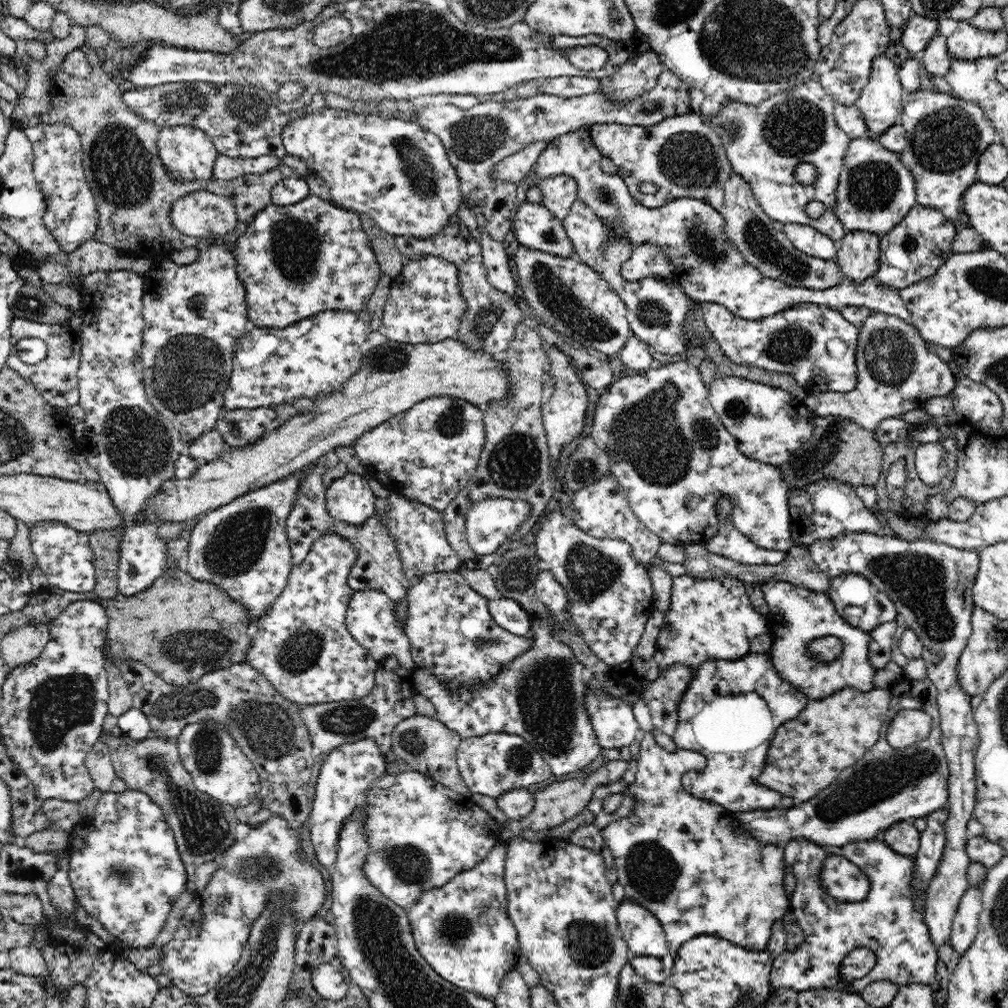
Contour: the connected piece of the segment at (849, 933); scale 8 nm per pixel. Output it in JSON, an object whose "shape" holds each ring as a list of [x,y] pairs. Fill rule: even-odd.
{"shape":[[[879,837],[872,840],[860,840],[851,842],[844,846],[818,846],[805,838],[800,840],[790,840],[783,849],[785,865],[790,866],[796,886],[790,898],[790,912],[795,914],[800,928],[802,928],[805,939],[796,951],[790,953],[785,951],[782,956],[786,958],[784,964],[776,964],[771,970],[769,992],[791,988],[796,992],[802,990],[814,990],[814,988],[837,987],[838,970],[842,959],[858,948],[868,948],[876,955],[876,963],[873,969],[864,977],[851,982],[851,990],[861,993],[866,986],[877,980],[892,981],[895,985],[907,985],[914,982],[930,985],[936,974],[936,965],[939,963],[938,948],[931,941],[928,927],[924,924],[923,913],[919,908],[915,908],[913,896],[911,896],[911,880],[916,872],[916,862],[914,856],[904,856],[896,854],[885,841]],[[830,855],[844,856],[853,864],[858,866],[870,881],[870,890],[867,897],[860,902],[842,902],[833,899],[826,893],[822,883],[817,882],[821,876],[824,862]]]}

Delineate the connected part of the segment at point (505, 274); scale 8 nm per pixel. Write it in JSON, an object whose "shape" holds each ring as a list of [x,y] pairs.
{"shape":[[[478,225],[478,232],[480,233],[481,256],[484,267],[487,269],[489,284],[498,291],[521,300],[520,296],[516,296],[516,284],[512,278],[508,256],[502,242],[492,239],[483,226]]]}

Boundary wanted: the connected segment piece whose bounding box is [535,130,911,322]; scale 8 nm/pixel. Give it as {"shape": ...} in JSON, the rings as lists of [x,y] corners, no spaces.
{"shape":[[[584,131],[569,132],[557,136],[538,156],[535,172],[540,179],[555,177],[561,174],[571,176],[578,183],[579,198],[585,202],[591,209],[606,221],[610,229],[610,240],[626,240],[632,243],[633,248],[644,246],[644,243],[652,243],[658,246],[664,254],[668,256],[671,264],[674,266],[673,280],[678,283],[683,292],[693,300],[700,303],[714,303],[725,306],[732,314],[745,320],[761,320],[762,318],[772,317],[774,314],[790,310],[796,305],[802,303],[812,303],[817,305],[828,305],[830,309],[839,311],[846,306],[865,307],[870,311],[882,312],[898,316],[905,322],[910,322],[911,314],[907,310],[906,303],[900,298],[899,290],[891,288],[886,284],[880,284],[877,278],[868,278],[862,284],[855,284],[850,281],[843,281],[839,285],[827,290],[811,290],[804,287],[788,286],[780,280],[767,278],[761,274],[758,269],[746,263],[736,246],[728,238],[725,229],[724,219],[715,208],[712,208],[703,200],[695,198],[677,198],[668,202],[660,208],[648,208],[640,204],[629,193],[627,184],[618,174],[606,174],[600,168],[599,160],[602,158],[600,151],[590,143],[590,137]]]}

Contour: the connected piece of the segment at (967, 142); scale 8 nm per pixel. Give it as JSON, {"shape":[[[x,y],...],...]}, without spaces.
{"shape":[[[918,88],[904,95],[899,123],[907,132],[907,145],[899,155],[916,179],[917,204],[940,209],[953,222],[965,218],[963,194],[976,181],[980,153],[998,142],[988,115],[973,102],[953,94]]]}

